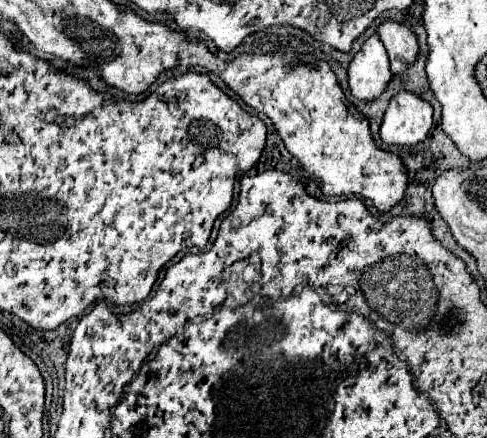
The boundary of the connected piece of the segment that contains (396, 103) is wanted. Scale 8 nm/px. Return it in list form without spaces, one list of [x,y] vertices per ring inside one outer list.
[[[400,92],[390,100],[380,126],[384,144],[412,146],[424,142],[432,130],[432,106],[412,92]]]

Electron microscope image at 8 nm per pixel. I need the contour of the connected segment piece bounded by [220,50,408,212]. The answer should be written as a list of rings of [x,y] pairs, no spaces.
[[[288,50],[286,54],[284,52],[262,54],[262,56],[242,54],[234,62],[226,64],[224,72],[220,75],[225,84],[244,100],[244,104],[248,104],[254,110],[264,112],[272,120],[272,124],[274,124],[276,132],[280,134],[288,152],[300,160],[304,170],[314,180],[322,182],[318,186],[324,194],[362,196],[362,198],[372,200],[380,212],[388,212],[396,204],[402,202],[406,186],[408,186],[406,166],[402,164],[402,160],[398,156],[384,152],[374,144],[374,140],[370,136],[368,120],[352,116],[348,102],[344,98],[344,92],[332,72],[332,68],[326,62],[322,62],[320,68],[316,68],[316,66],[294,68],[292,66],[292,52]]]

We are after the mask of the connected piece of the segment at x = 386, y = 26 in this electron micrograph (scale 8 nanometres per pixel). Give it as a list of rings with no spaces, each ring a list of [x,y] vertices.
[[[384,22],[378,30],[378,36],[390,56],[392,74],[402,74],[418,58],[418,40],[416,34],[398,22]]]

